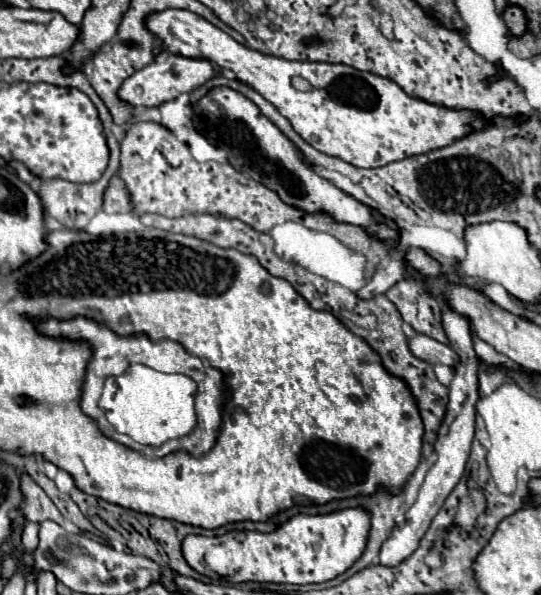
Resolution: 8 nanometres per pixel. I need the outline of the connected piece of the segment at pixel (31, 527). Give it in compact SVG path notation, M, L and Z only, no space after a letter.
M26 522L24 526L24 534L22 534L22 546L28 554L34 554L36 550L36 542L38 542L38 530L40 524L38 522Z

